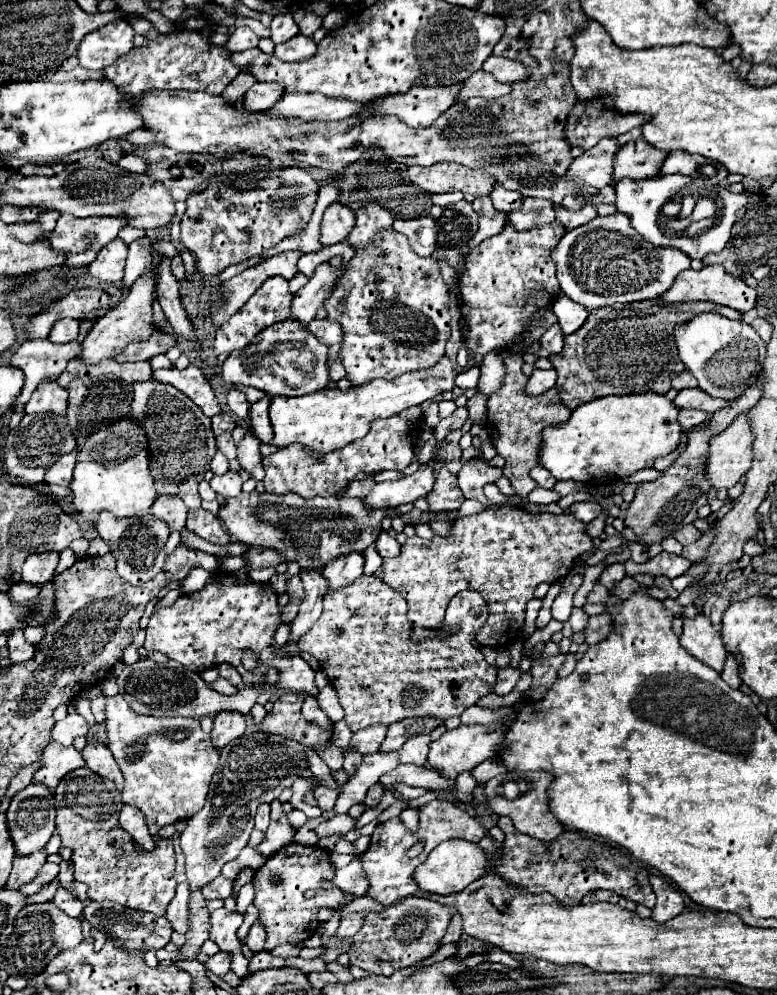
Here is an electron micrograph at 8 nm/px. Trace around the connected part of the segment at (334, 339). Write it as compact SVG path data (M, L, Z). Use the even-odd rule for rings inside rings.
M314 319L308 329L312 329L314 337L318 341L324 341L324 345L334 345L342 341L342 329L338 323L332 323L328 319Z

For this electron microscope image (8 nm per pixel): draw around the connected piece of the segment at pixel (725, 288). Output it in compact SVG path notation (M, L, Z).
M708 265L700 271L694 271L694 269L686 269L682 271L676 281L672 283L672 287L660 295L662 301L670 301L670 303L680 303L680 301L712 301L712 303L720 303L720 305L726 305L726 307L732 307L736 311L750 311L756 303L756 289L752 287L746 287L744 281L728 275L724 271L722 265Z

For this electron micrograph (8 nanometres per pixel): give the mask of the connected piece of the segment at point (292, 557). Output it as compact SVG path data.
M240 493L234 499L226 499L226 503L220 507L218 517L230 531L230 535L246 545L254 547L266 547L266 549L276 549L286 563L298 563L300 569L320 569L334 561L336 557L352 551L364 553L378 537L382 525L380 521L390 515L396 517L396 511L372 511L364 507L362 499L336 499L336 497L314 497L314 499L304 499L298 497L296 493L284 493L284 495L272 495L272 493Z

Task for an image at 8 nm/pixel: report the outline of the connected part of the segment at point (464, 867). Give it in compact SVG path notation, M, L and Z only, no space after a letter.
M446 841L446 843L440 843L428 855L428 861L424 861L420 865L420 869L414 871L414 875L416 875L414 879L418 881L422 891L440 893L440 895L452 895L452 893L458 893L458 891L466 889L472 881L484 877L486 869L488 869L488 861L490 861L490 855L482 847L478 847L476 843L470 843L470 841Z

